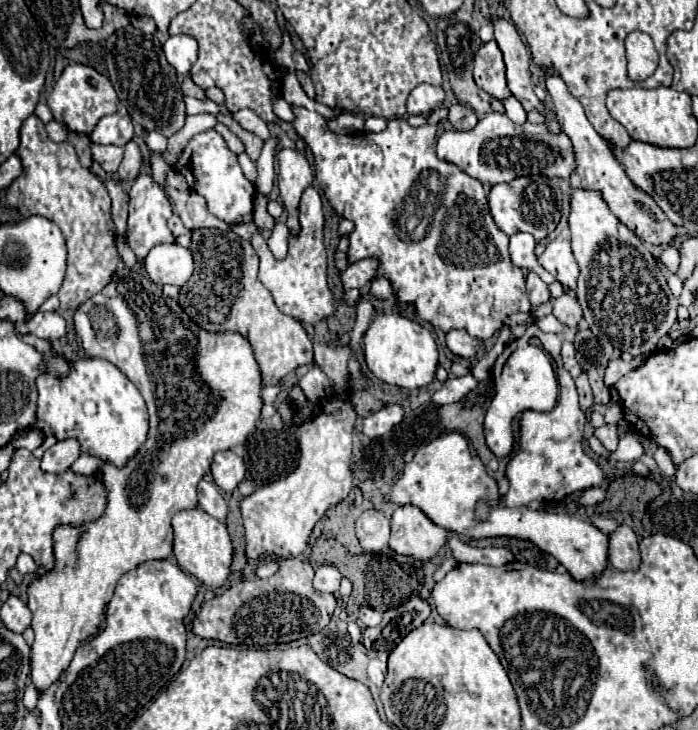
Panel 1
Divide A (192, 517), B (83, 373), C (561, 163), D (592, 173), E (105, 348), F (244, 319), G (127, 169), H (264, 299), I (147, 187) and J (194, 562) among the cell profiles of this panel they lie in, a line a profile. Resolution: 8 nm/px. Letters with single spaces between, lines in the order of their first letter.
A J
B
C
D
E
F H
G
I

